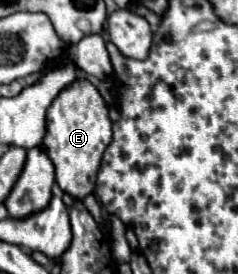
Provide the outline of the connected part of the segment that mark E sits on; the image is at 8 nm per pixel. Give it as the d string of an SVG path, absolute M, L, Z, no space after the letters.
M80 76L54 98L46 114L46 124L48 132L42 148L48 152L48 158L56 168L56 182L72 198L82 200L92 194L102 154L112 142L112 122L104 98L88 78Z

